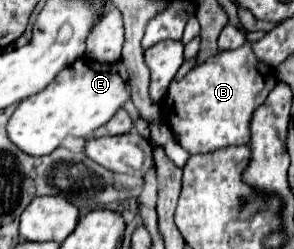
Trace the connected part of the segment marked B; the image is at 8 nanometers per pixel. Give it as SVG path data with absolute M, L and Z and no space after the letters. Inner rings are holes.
M244 44L242 48L236 50L222 50L212 58L204 60L202 64L196 64L182 80L170 82L166 100L162 102L162 116L166 118L170 128L178 134L180 146L190 154L206 154L224 146L248 144L250 140L248 120L252 118L252 112L266 100L274 82L276 76L270 72L270 66L256 60L250 44Z

